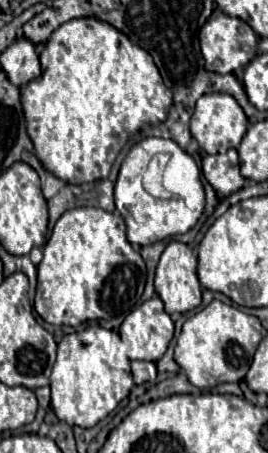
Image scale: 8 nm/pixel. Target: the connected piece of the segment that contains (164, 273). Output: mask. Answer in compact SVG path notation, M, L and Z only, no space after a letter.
M171 241L157 265L155 289L167 313L185 313L201 305L201 285L197 279L197 257L179 241Z

